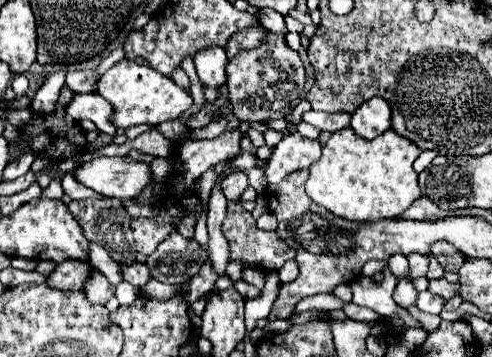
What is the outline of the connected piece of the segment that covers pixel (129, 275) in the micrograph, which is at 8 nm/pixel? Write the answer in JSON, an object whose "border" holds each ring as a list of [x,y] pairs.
{"border":[[[133,263],[133,265],[121,265],[123,269],[123,277],[125,281],[129,281],[131,285],[143,289],[147,285],[147,281],[151,279],[151,273],[149,273],[149,267],[145,263]]]}

